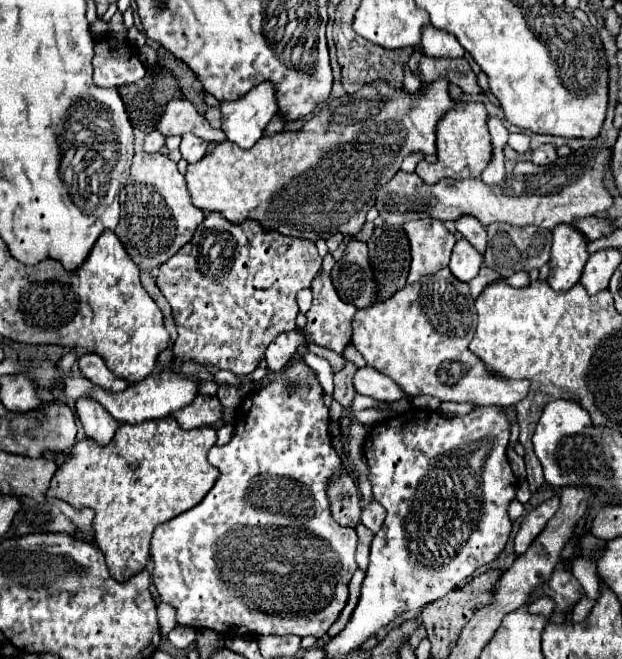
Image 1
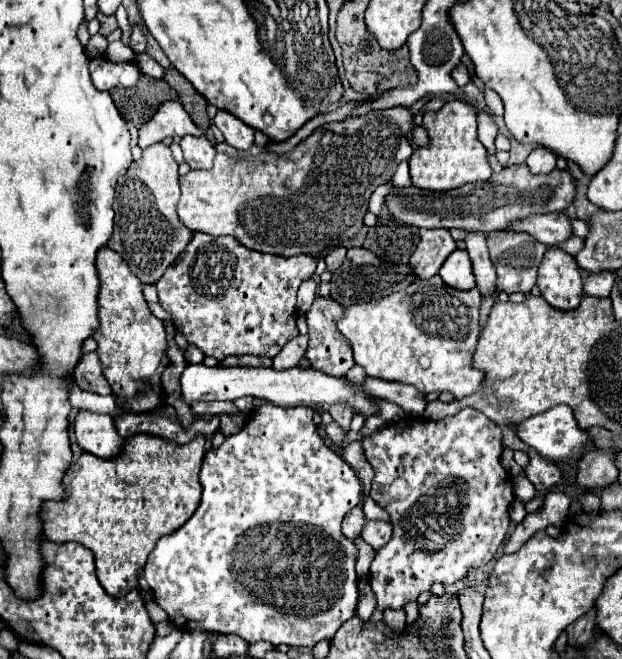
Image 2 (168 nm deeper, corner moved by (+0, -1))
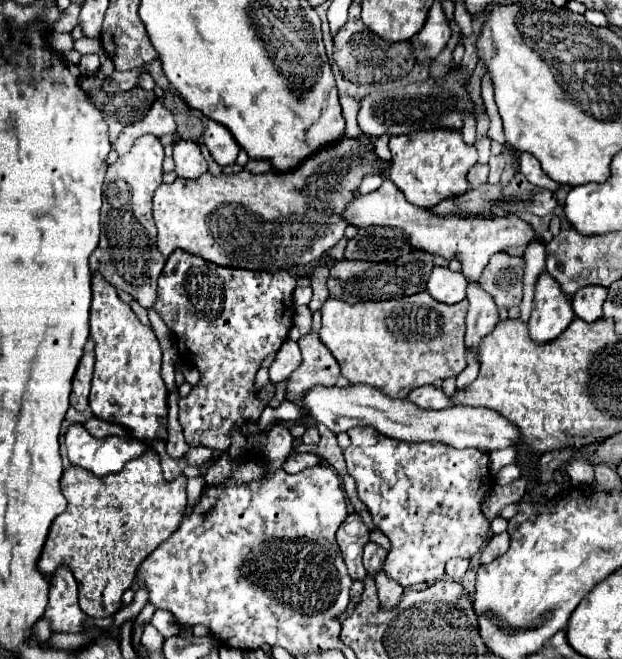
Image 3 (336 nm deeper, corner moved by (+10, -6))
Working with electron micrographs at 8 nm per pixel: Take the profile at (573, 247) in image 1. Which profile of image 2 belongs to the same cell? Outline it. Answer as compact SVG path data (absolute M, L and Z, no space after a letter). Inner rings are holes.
M550 247L538 269L542 297L556 309L574 309L582 297L582 271L576 259L560 247Z

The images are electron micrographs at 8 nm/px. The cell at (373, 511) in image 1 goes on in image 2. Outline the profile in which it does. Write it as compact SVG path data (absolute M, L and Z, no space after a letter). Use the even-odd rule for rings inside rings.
M366 521L364 523L362 539L374 549L380 549L384 543L388 543L390 535L392 535L392 525L386 521Z

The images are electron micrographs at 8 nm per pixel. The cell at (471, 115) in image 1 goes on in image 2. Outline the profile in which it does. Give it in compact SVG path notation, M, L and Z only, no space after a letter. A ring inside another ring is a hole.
M460 99L444 103L440 111L424 113L424 127L430 133L430 147L418 149L410 157L412 185L428 191L450 191L466 183L476 183L492 175L492 167L486 159L488 151L478 139L478 113L476 109Z

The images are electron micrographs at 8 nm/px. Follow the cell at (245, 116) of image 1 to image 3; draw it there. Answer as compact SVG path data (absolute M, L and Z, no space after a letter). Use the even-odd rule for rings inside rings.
M208 122L204 132L204 144L210 150L210 156L220 166L230 166L236 162L236 156L240 152L236 140L228 134L228 128L224 128L218 122Z

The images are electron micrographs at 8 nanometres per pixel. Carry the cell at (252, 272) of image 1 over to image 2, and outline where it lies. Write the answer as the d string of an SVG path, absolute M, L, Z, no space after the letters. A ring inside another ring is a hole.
M194 233L188 247L180 253L180 259L168 267L168 271L156 281L158 303L174 317L176 329L186 337L190 345L196 345L204 355L212 355L218 361L228 355L258 355L274 357L286 341L298 335L296 327L296 291L302 281L310 279L316 271L318 259L314 255L280 257L272 253L258 253L244 247L232 235L208 235Z

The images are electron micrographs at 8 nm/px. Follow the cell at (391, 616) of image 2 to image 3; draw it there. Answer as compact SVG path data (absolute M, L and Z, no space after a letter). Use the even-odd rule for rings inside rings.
M352 512L344 520L342 528L336 534L336 540L338 540L342 558L346 562L346 568L352 580L364 580L366 570L362 566L362 550L370 542L370 530L366 528L366 524L356 512Z

